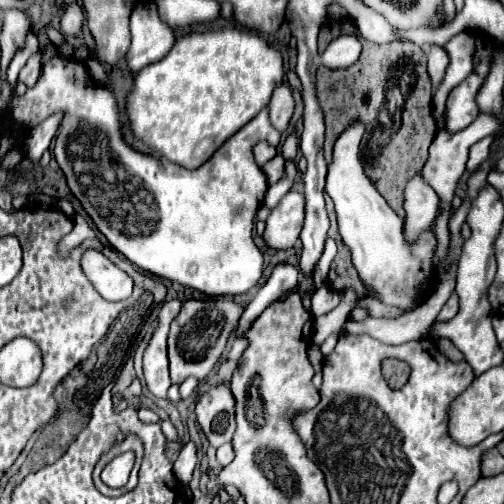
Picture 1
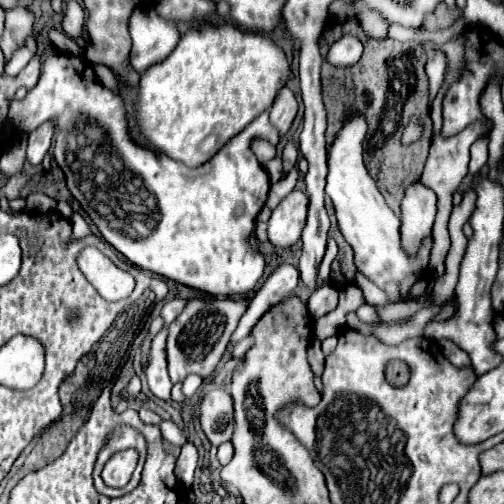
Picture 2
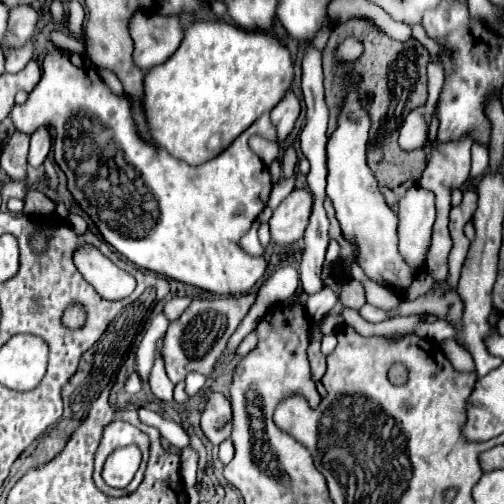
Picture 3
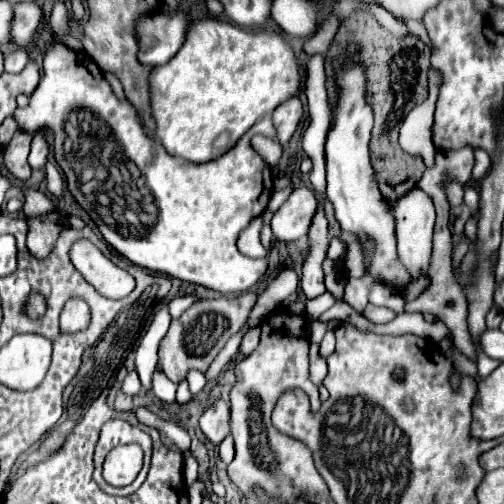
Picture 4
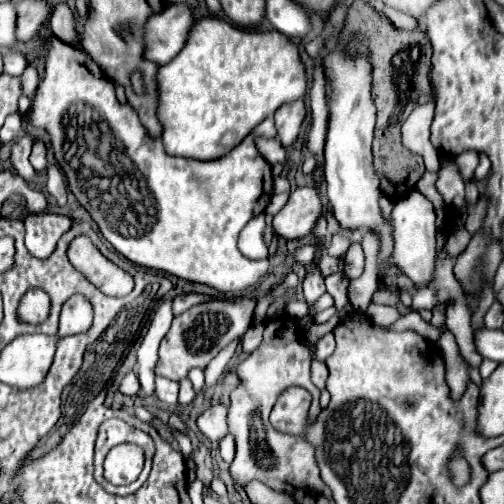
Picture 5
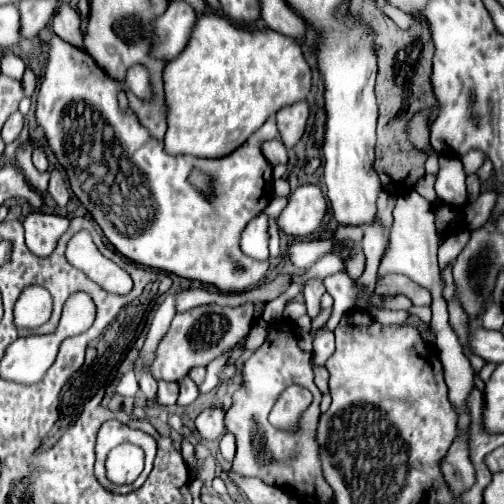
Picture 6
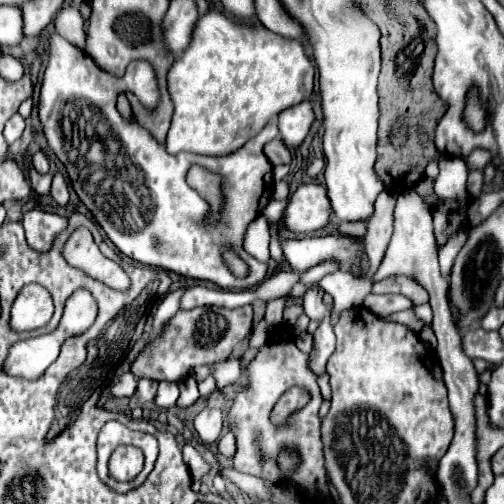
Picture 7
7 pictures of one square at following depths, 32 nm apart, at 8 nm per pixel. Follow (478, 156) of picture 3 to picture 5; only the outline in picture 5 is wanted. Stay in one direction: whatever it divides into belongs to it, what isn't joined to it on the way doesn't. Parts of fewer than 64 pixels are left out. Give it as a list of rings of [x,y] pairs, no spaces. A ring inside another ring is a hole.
[[[480,154],[480,164],[478,164],[476,172],[474,172],[474,178],[478,182],[484,182],[488,176],[490,176],[490,160],[488,160],[486,154]]]

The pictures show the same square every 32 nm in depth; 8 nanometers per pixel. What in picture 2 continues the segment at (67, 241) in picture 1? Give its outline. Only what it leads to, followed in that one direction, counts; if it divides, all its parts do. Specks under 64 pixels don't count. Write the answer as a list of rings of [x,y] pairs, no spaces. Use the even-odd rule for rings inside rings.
[[[72,214],[70,222],[72,222],[72,226],[74,226],[74,228],[72,228],[74,238],[84,238],[84,236],[88,236],[88,234],[90,234],[90,228],[88,228],[86,220],[84,220],[80,214]]]

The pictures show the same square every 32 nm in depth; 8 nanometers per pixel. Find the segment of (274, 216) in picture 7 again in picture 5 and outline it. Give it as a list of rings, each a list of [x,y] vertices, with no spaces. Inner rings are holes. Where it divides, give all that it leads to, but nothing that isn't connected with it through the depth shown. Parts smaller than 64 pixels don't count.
[[[289,193],[273,194],[268,208],[266,208],[266,214],[272,214],[276,216],[282,207],[286,204],[289,197]]]

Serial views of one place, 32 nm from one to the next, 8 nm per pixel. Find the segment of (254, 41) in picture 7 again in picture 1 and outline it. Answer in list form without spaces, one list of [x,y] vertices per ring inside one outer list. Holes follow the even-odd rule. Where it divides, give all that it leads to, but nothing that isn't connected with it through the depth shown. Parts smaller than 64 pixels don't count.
[[[224,26],[218,30],[190,32],[182,36],[176,46],[160,60],[140,70],[134,78],[134,92],[128,98],[128,116],[132,132],[144,140],[150,150],[166,156],[168,160],[184,166],[202,166],[230,136],[246,126],[262,108],[270,104],[272,92],[284,82],[284,60],[268,40],[250,32]]]

